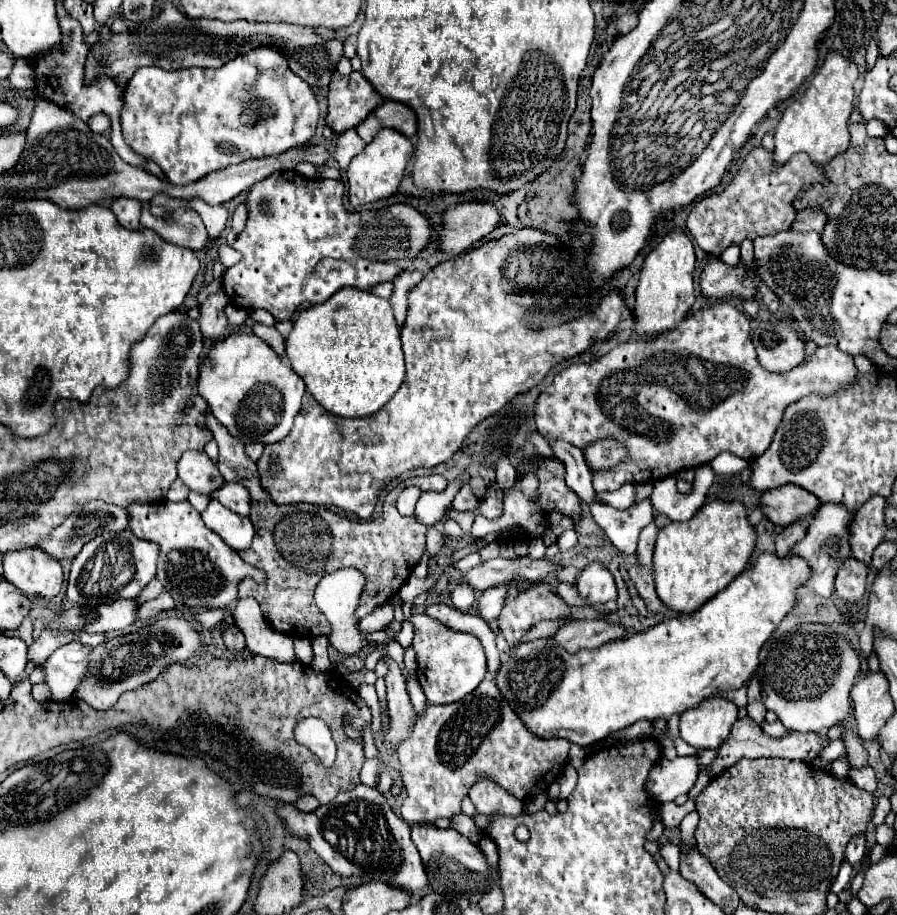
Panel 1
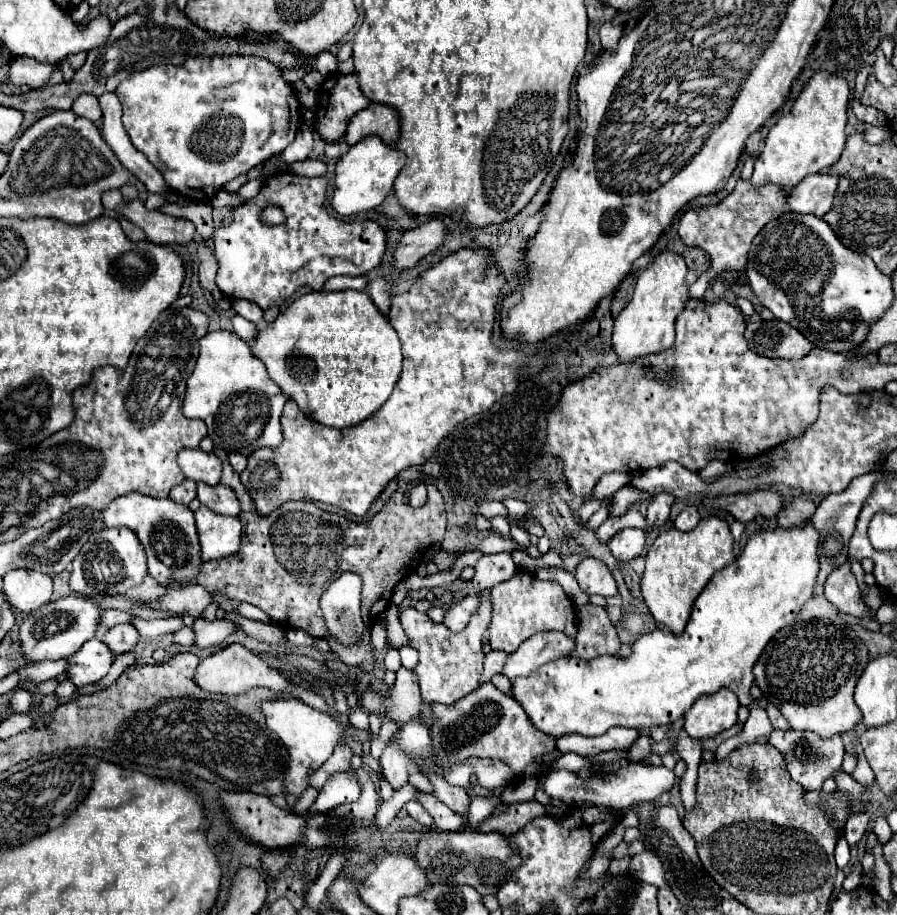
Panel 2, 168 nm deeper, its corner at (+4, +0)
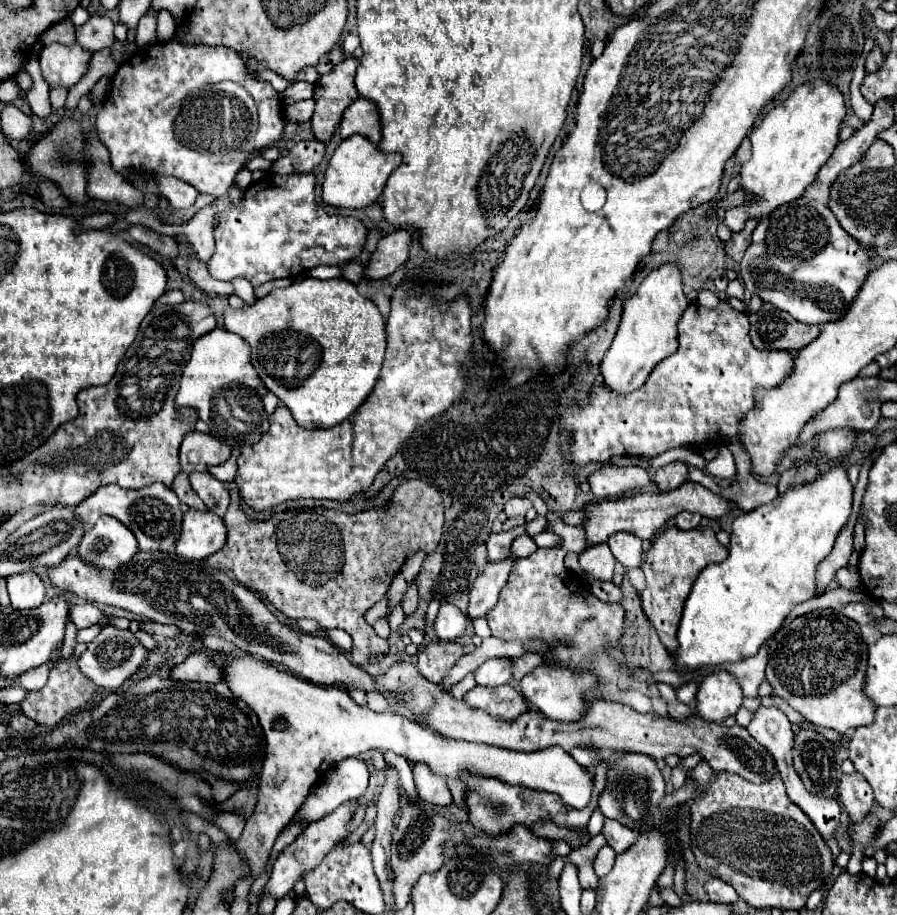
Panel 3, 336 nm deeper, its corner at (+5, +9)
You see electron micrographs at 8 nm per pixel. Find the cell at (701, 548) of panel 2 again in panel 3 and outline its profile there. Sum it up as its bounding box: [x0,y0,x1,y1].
[642,527,728,655]

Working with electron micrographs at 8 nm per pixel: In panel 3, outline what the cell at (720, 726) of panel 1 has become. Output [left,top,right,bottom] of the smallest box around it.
[696,671,744,723]

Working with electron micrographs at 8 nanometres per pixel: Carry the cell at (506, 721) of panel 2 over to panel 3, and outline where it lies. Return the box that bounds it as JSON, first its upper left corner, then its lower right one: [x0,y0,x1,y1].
[464,685,528,719]

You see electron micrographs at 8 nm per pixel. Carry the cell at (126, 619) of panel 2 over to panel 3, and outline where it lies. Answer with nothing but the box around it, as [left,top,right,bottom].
[68,603,104,629]

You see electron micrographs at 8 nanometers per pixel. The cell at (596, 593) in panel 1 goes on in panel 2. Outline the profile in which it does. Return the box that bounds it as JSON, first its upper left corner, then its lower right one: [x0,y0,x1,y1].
[575,558,617,596]

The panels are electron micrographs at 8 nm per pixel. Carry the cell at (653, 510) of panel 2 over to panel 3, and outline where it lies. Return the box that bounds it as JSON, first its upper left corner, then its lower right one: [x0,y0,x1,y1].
[654,461,688,493]

